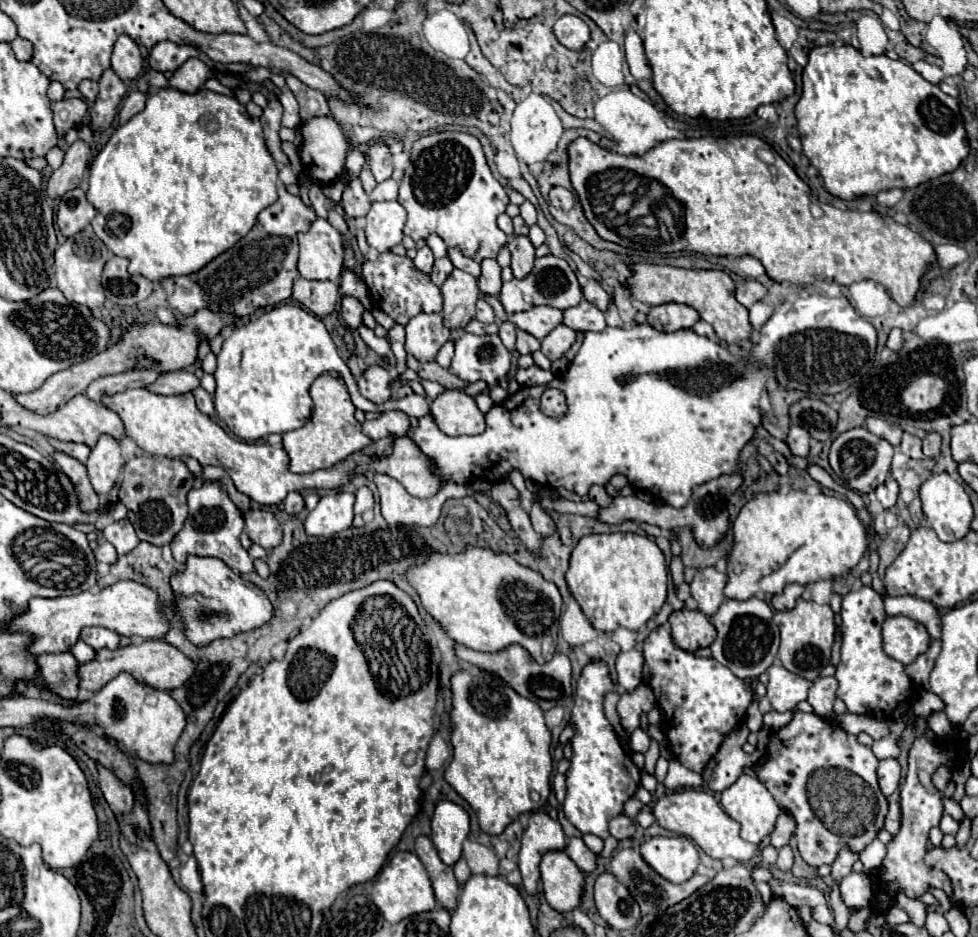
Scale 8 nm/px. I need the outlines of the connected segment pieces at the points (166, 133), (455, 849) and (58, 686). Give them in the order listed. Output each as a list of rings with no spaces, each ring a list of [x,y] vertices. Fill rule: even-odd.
[[[161,88],[159,92],[155,92],[147,98],[147,104],[139,114],[135,114],[129,122],[121,124],[113,132],[109,142],[103,146],[103,150],[91,162],[87,200],[97,208],[97,216],[93,218],[91,226],[111,252],[129,260],[129,274],[141,274],[153,282],[159,282],[169,276],[193,274],[193,272],[201,270],[207,262],[211,262],[213,258],[217,258],[219,254],[229,250],[233,244],[237,244],[243,236],[247,236],[247,232],[253,228],[253,224],[257,220],[257,214],[277,200],[277,178],[279,178],[277,166],[265,144],[261,122],[259,122],[259,118],[251,116],[243,104],[239,104],[231,96],[215,94],[205,88],[201,88],[195,94],[187,94],[177,88]]]
[[[439,802],[431,820],[431,840],[439,852],[439,858],[447,866],[455,866],[461,858],[461,844],[469,834],[467,812],[453,802]]]
[[[69,652],[37,656],[41,678],[65,700],[77,698],[77,660]]]

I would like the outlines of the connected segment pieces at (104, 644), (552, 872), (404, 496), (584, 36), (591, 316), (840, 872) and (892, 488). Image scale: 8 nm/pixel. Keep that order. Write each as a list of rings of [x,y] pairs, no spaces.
[[[83,628],[81,630],[81,640],[85,644],[89,644],[91,648],[107,648],[107,650],[115,650],[119,646],[119,634],[109,632],[107,628]]]
[[[551,850],[541,860],[541,882],[545,898],[557,912],[569,912],[579,906],[583,892],[583,874],[565,850]]]
[[[375,474],[375,486],[381,496],[381,514],[389,524],[415,524],[433,526],[441,516],[441,506],[449,498],[467,496],[463,484],[451,484],[451,488],[439,488],[439,492],[427,500],[409,496],[409,492],[391,476]]]
[[[573,14],[561,16],[555,22],[553,32],[555,32],[557,40],[565,48],[569,48],[569,50],[581,50],[587,44],[587,40],[589,40],[589,28],[587,28],[587,24],[581,18],[573,16]]]
[[[581,300],[577,306],[573,308],[567,308],[563,312],[563,324],[573,328],[573,330],[581,330],[581,332],[587,332],[587,330],[605,330],[605,318],[603,318],[603,312],[597,310],[593,304],[589,304],[587,300]]]
[[[843,848],[843,850],[837,854],[835,862],[831,864],[831,876],[833,876],[835,880],[841,880],[843,876],[847,876],[847,874],[851,872],[851,866],[853,866],[853,862],[857,860],[857,856],[859,856],[859,852],[853,852],[853,850],[849,850],[849,848]]]
[[[887,478],[877,490],[875,490],[875,496],[877,500],[881,502],[881,506],[887,510],[887,508],[893,508],[895,502],[897,502],[897,496],[899,496],[899,486],[893,478]]]

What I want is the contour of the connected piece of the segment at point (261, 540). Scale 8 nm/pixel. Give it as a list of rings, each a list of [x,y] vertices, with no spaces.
[[[251,508],[245,512],[245,530],[253,544],[259,544],[265,550],[273,550],[281,544],[283,532],[277,518],[261,508]]]

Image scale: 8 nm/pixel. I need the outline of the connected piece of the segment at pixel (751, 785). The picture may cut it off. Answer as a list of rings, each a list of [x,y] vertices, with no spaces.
[[[747,774],[729,786],[721,794],[723,810],[741,824],[741,838],[757,844],[769,836],[775,828],[779,806],[771,792],[757,780]]]

